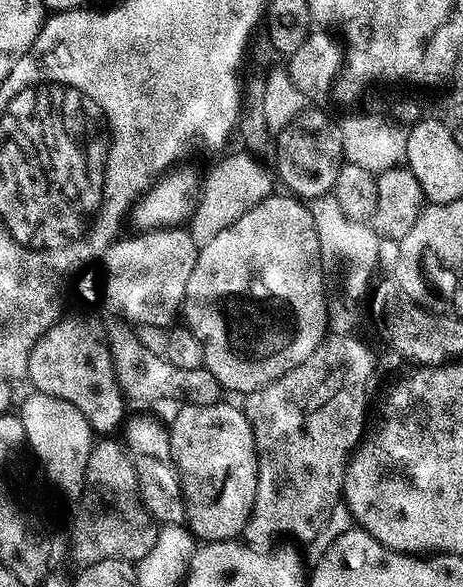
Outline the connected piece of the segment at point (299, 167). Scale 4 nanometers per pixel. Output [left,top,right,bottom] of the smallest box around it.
[273,106,344,202]

